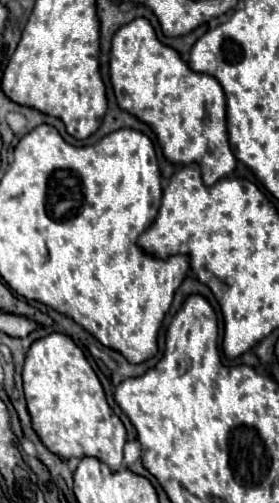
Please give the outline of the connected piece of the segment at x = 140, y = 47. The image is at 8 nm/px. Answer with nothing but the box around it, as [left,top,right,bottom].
[109,17,237,185]

